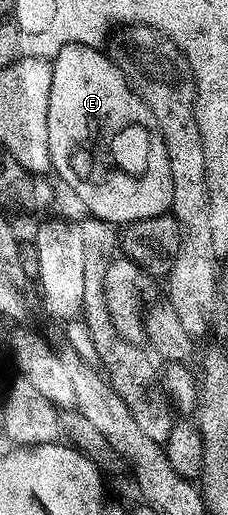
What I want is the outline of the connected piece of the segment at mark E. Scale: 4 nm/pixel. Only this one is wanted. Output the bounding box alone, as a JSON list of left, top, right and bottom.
[47,43,173,227]

